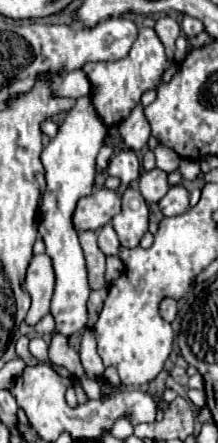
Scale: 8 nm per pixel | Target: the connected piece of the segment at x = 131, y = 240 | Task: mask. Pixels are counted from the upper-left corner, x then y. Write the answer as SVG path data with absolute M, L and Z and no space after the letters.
M128 187L122 193L122 211L112 219L112 227L118 233L118 239L124 247L138 247L142 235L148 231L148 205L146 205L144 197L140 195L140 191L134 191Z

